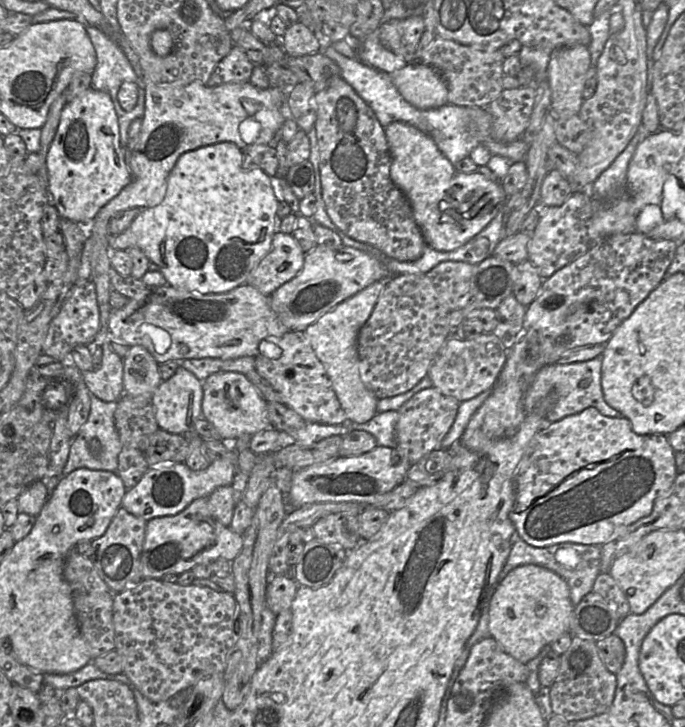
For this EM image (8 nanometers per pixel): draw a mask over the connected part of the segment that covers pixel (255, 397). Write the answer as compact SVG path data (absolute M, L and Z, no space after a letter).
M217 372L202 382L202 415L219 432L223 440L236 440L243 434L254 435L270 427L267 401L239 372Z

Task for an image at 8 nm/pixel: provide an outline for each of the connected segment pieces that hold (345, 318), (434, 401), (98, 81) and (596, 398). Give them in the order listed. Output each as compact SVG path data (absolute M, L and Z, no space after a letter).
M385 281L370 284L339 303L304 330L317 358L326 369L347 420L352 423L366 423L378 413L378 398L360 378L357 339L384 288Z
M435 387L423 389L413 395L398 410L399 419L395 428L397 451L413 464L432 451L443 449L441 442L455 421L459 403Z
M83 24L85 25L86 31L93 44L97 59L95 70L92 73L91 88L98 91L107 92L112 99L114 107L116 107L114 100L117 100L117 103L119 103L117 99L117 94L121 84L123 82L129 81L135 82L139 85L138 76L134 72L131 64L129 63L123 51L114 41L112 41L98 28L90 26L89 24Z
M602 354L594 358L569 364L553 363L541 368L524 395L526 414L538 405L545 404L546 422L555 422L566 416L595 407L609 417L624 417L621 412L610 406L604 399L601 386Z

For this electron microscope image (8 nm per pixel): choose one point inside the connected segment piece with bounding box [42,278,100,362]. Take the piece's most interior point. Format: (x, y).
(77, 323)

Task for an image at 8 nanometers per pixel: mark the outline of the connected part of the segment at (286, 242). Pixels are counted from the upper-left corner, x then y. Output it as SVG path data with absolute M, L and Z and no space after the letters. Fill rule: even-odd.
M276 231L272 249L252 271L245 284L269 297L302 269L305 253L292 234Z

